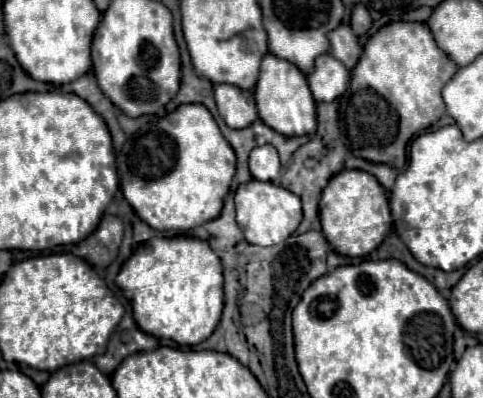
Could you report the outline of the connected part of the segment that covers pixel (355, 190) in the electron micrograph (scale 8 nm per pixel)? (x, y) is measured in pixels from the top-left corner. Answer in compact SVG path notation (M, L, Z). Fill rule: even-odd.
M343 169L327 183L319 201L319 215L323 235L333 251L351 259L369 255L381 245L391 229L391 213L385 189L371 173L359 169Z

